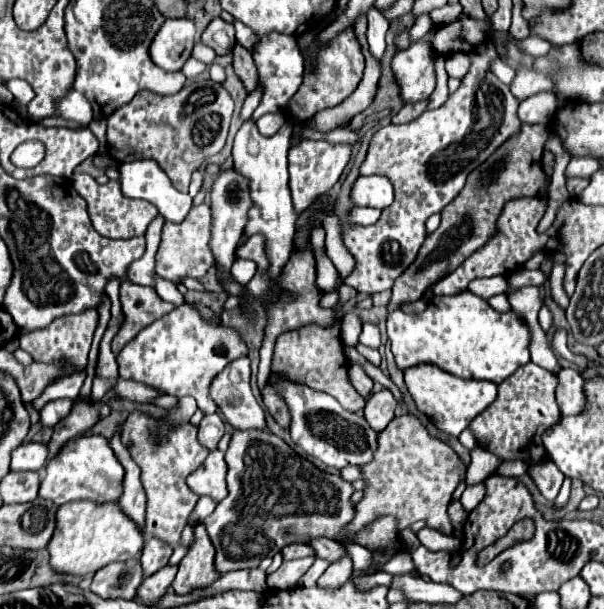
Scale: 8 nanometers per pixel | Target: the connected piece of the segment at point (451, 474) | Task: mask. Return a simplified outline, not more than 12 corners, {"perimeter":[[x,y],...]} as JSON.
{"perimeter":[[411,414],[359,466],[345,534],[379,516],[451,534],[447,506],[467,464]]}

